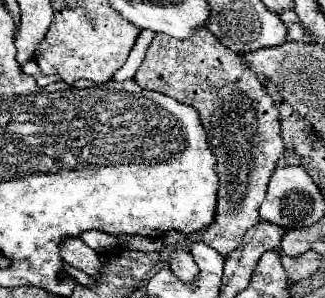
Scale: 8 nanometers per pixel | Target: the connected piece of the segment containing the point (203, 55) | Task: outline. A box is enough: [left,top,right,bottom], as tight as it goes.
[135,27,285,257]

